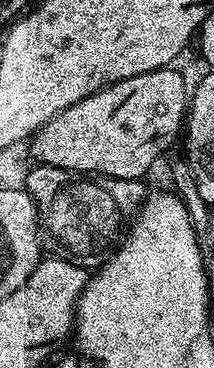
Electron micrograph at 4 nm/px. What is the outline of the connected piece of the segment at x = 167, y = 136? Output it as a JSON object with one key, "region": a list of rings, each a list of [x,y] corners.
{"region":[[[175,67],[166,69],[154,69],[148,73],[141,75],[133,75],[129,79],[121,79],[117,83],[107,85],[102,89],[98,89],[93,95],[89,95],[85,99],[81,99],[77,103],[73,103],[73,107],[69,107],[65,111],[61,111],[53,119],[49,119],[49,123],[45,123],[35,132],[34,137],[30,138],[29,148],[30,156],[34,158],[38,164],[52,165],[58,169],[68,169],[71,173],[81,173],[84,175],[94,175],[96,177],[116,177],[122,181],[138,181],[146,178],[146,173],[155,165],[155,160],[170,147],[175,141],[175,136],[180,136],[181,130],[185,125],[185,114],[189,109],[189,85],[187,89],[187,81],[181,74],[175,70]]]}

